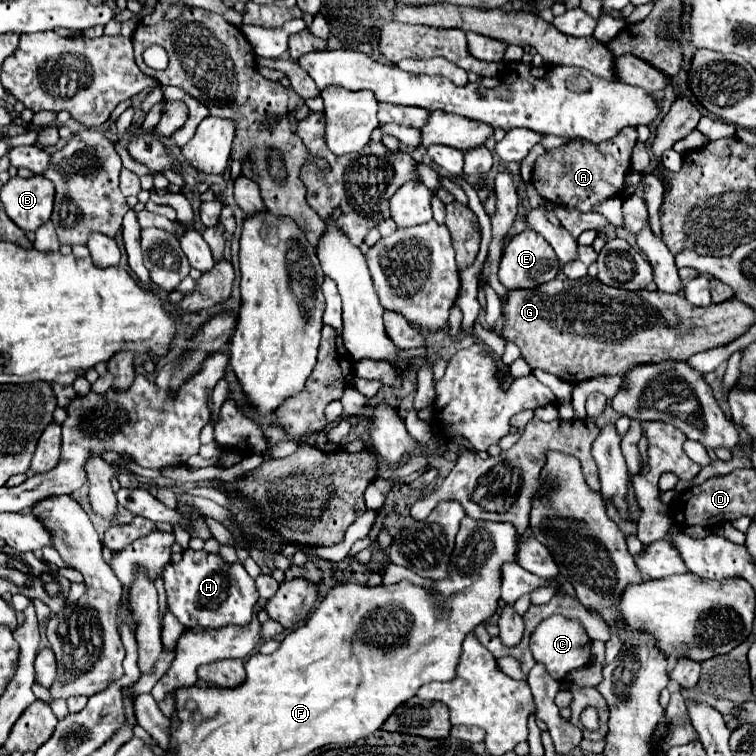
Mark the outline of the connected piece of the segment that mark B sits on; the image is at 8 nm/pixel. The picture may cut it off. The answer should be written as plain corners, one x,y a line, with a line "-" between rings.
17,175
1,187
1,201
5,205
5,213
23,231
37,231
51,219
55,187
43,175
33,175
29,179

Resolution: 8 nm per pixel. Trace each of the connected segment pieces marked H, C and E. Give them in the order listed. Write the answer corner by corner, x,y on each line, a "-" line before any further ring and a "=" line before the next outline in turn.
187,549
179,563
167,563
163,567
163,579
165,579
169,609
187,629
195,627
195,625
203,625
203,627
223,627
223,625
231,625
231,623
245,625
253,617
253,607
259,599
259,595
255,591
255,581
247,575
245,567
239,561
231,565
231,563
223,561
223,557
219,553
207,553
205,549
201,549
201,551
=
551,615
551,617
543,619
531,635
529,649
533,653
533,659
537,663
543,663
547,667
547,671
551,673
551,677
557,681
563,681
569,671
585,667
591,661
591,639
589,639
589,635
579,625
579,621
567,619
563,615
=
525,229
523,233
511,237
511,241
507,243
501,255
501,263
499,263
499,281
507,289
539,287
541,283
547,283
555,279
557,275
559,275
559,259
555,251
551,249
551,245
541,235
537,235
533,229

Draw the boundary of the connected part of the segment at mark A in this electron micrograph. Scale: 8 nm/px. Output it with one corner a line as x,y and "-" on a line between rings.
625,127
617,137
599,145
579,137
569,139
565,145
549,149
541,157
537,157
531,183
535,191
553,205
561,201
561,205
577,209
581,213
593,211
601,201
619,197
623,193
625,177
631,171
631,151
635,143
637,143
635,127

